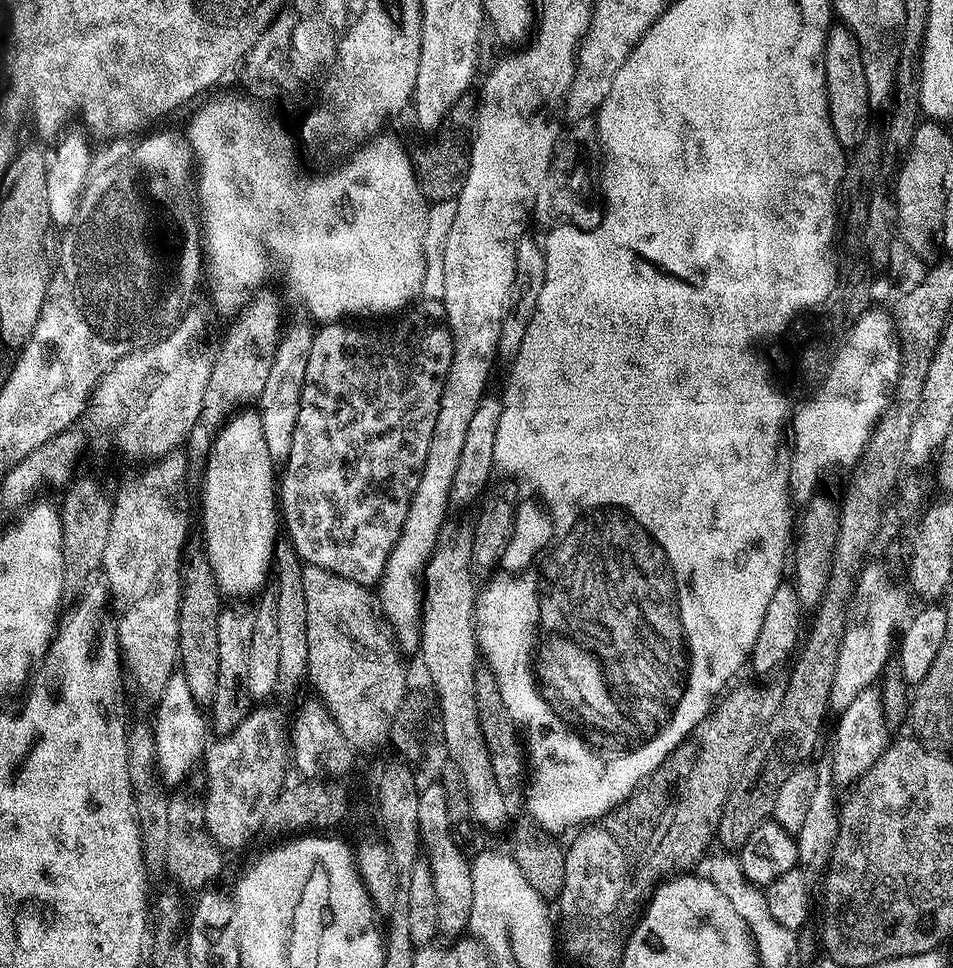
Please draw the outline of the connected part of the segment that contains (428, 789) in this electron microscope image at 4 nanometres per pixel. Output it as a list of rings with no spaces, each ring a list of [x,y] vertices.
[[[439,782],[423,785],[418,792],[418,830],[423,859],[428,862],[430,878],[434,880],[434,895],[438,898],[438,926],[445,937],[456,938],[467,929],[470,906],[474,902],[474,882],[469,857],[452,837],[454,821],[448,810],[444,785]]]

